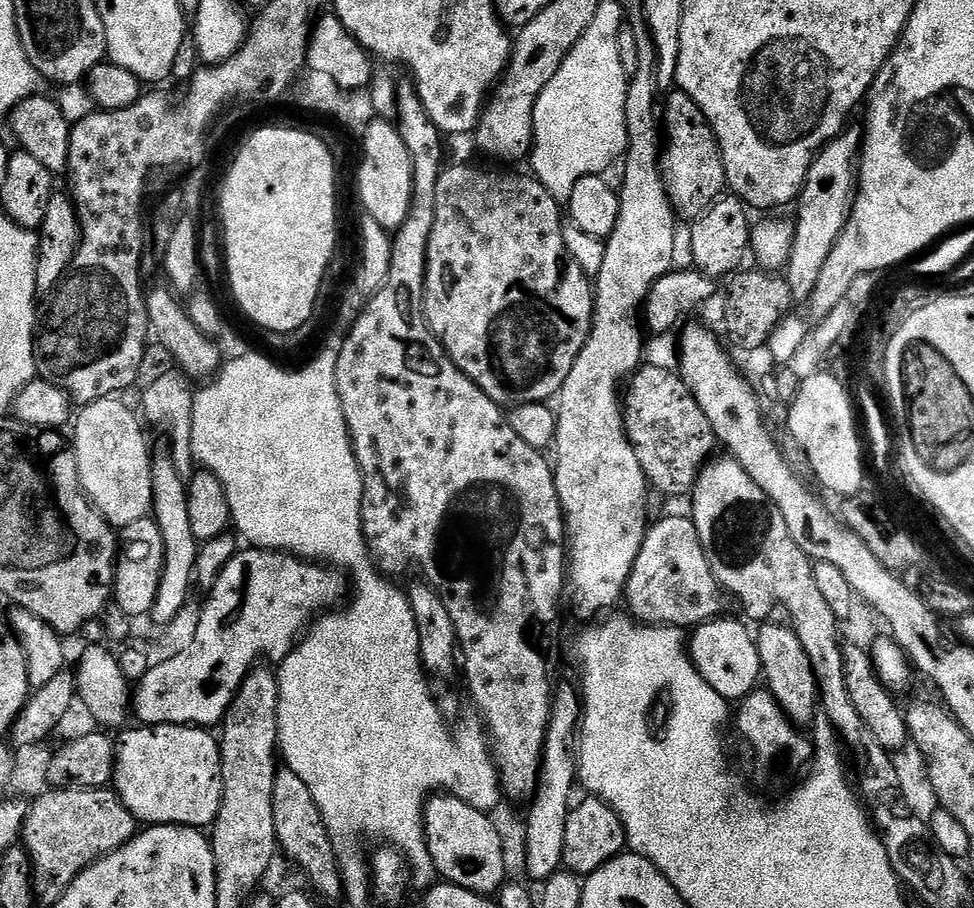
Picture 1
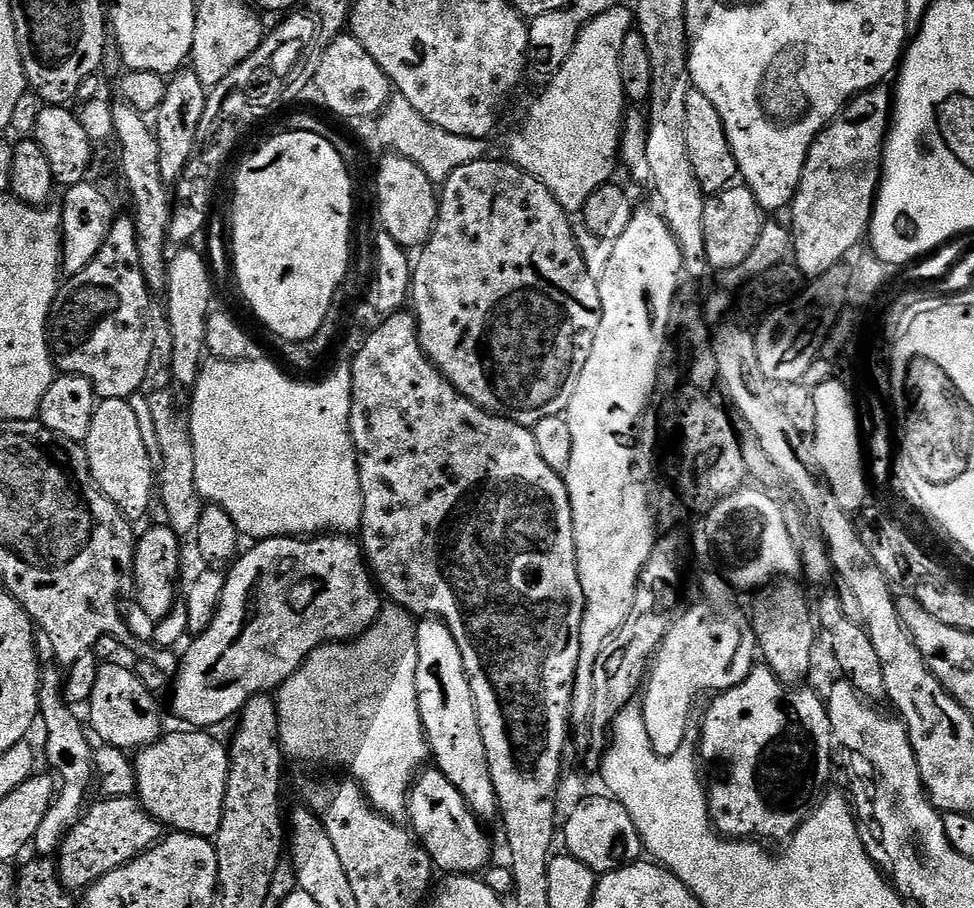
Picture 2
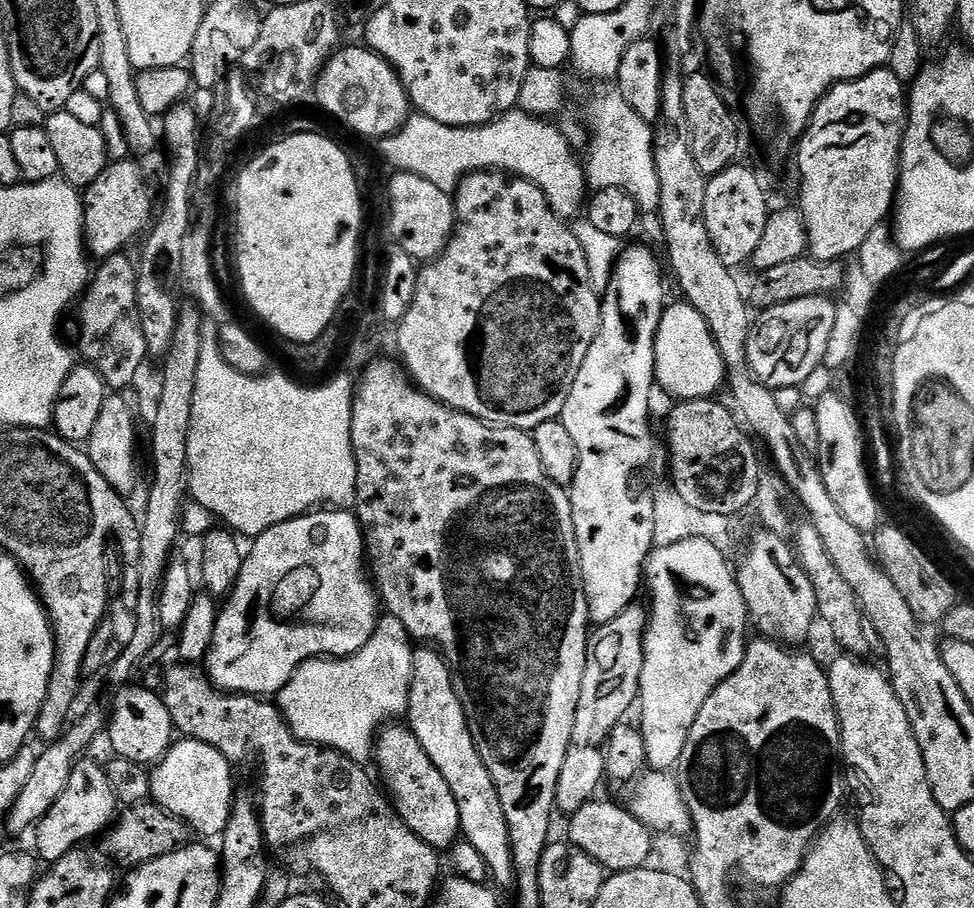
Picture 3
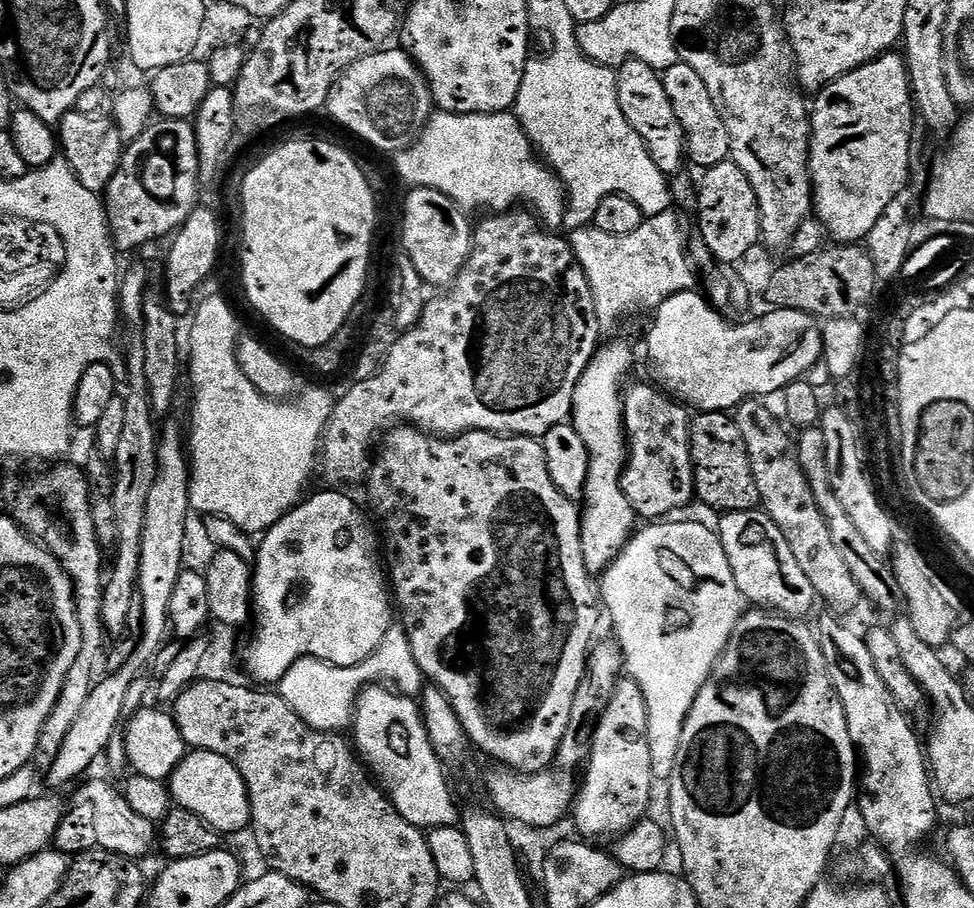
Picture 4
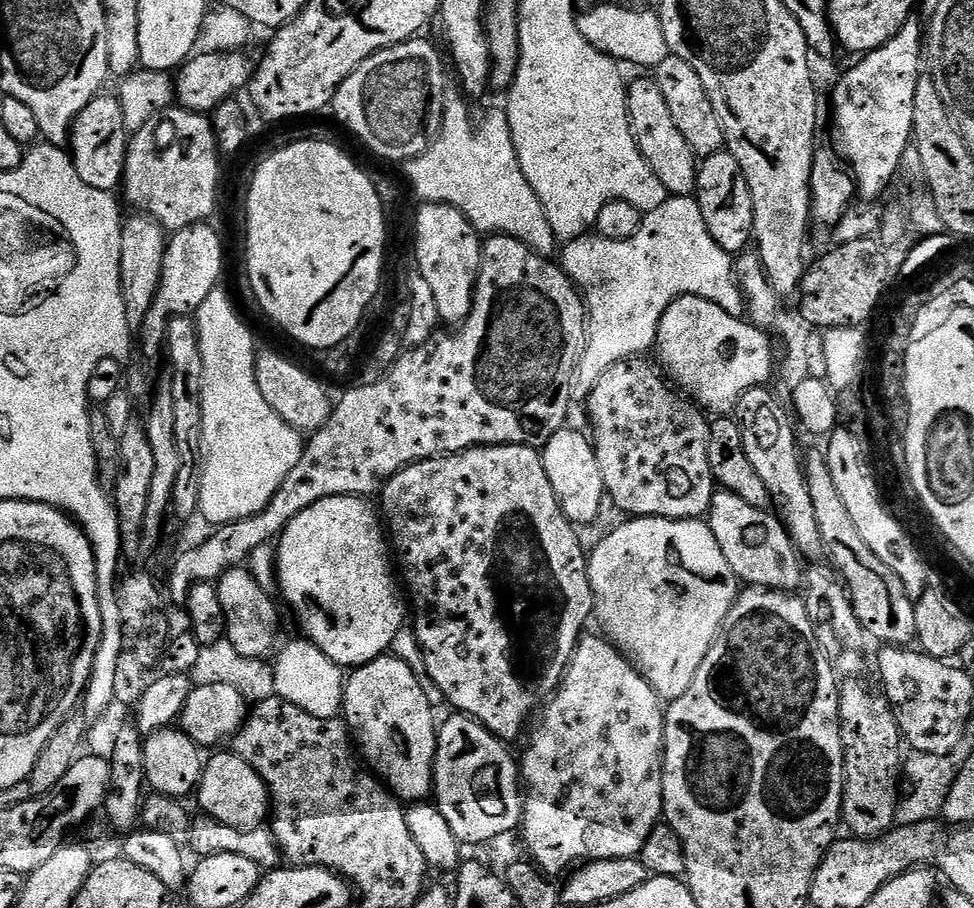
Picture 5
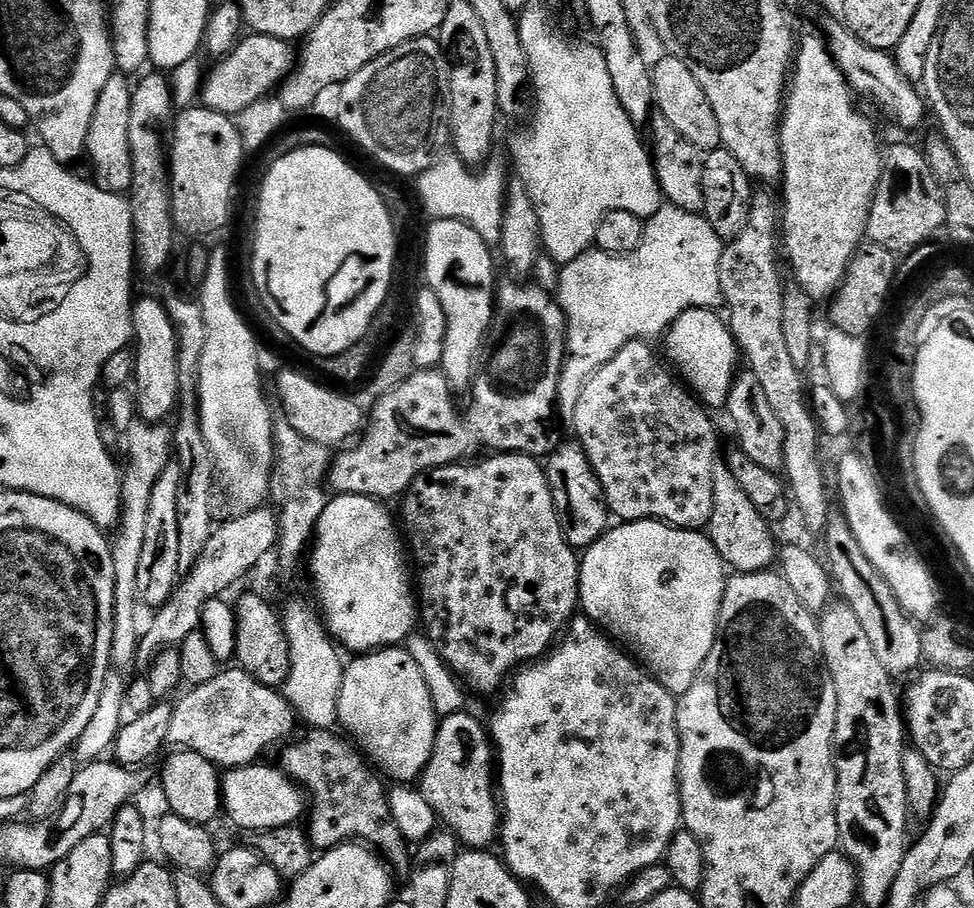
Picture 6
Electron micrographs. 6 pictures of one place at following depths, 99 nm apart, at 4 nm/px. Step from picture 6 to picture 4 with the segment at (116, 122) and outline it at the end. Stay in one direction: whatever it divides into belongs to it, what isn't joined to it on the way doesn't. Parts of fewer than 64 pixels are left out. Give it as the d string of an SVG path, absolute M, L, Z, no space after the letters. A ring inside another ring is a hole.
M70 111L61 118L58 125L58 148L70 170L74 170L78 182L82 182L86 190L104 194L110 186L110 178L114 178L120 160L124 157L126 143L112 118L107 115L91 116L88 112L80 111Z

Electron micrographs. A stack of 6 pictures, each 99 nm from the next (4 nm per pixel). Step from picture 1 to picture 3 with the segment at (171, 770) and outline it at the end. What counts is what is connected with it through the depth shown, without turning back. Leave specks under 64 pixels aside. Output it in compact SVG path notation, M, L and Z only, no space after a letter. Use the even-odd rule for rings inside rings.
M180 738L151 769L151 799L170 814L185 820L193 833L219 837L226 830L226 822L232 813L232 772L233 765L218 754L214 746L201 740Z

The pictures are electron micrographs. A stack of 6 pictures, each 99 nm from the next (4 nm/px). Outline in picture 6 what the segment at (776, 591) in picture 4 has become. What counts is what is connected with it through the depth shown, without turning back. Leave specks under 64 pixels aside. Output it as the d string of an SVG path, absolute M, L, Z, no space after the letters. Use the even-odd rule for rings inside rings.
M718 462L714 466L714 506L712 517L706 525L707 535L718 554L729 569L741 572L763 572L771 569L778 560L778 543L772 537L773 525L758 514L754 502L734 482L727 463Z

